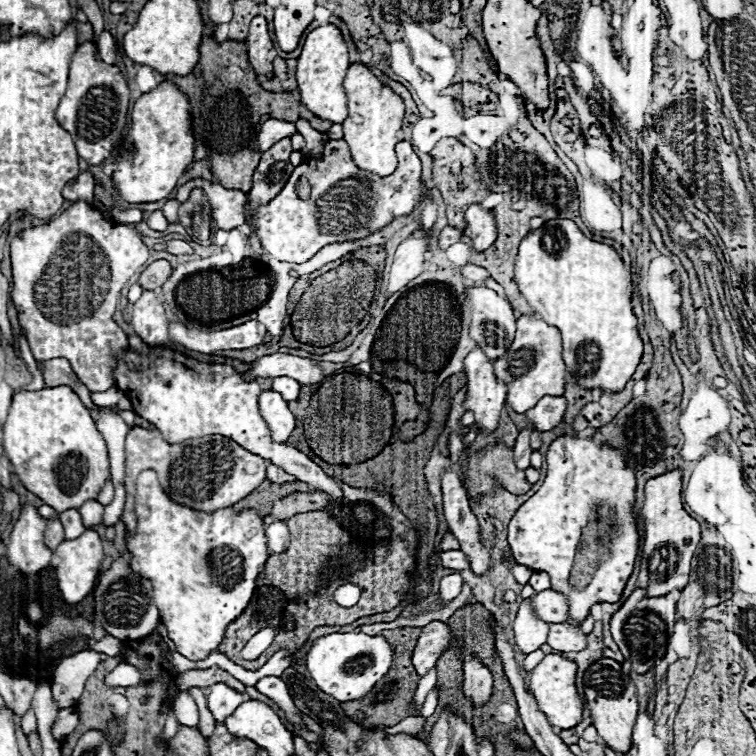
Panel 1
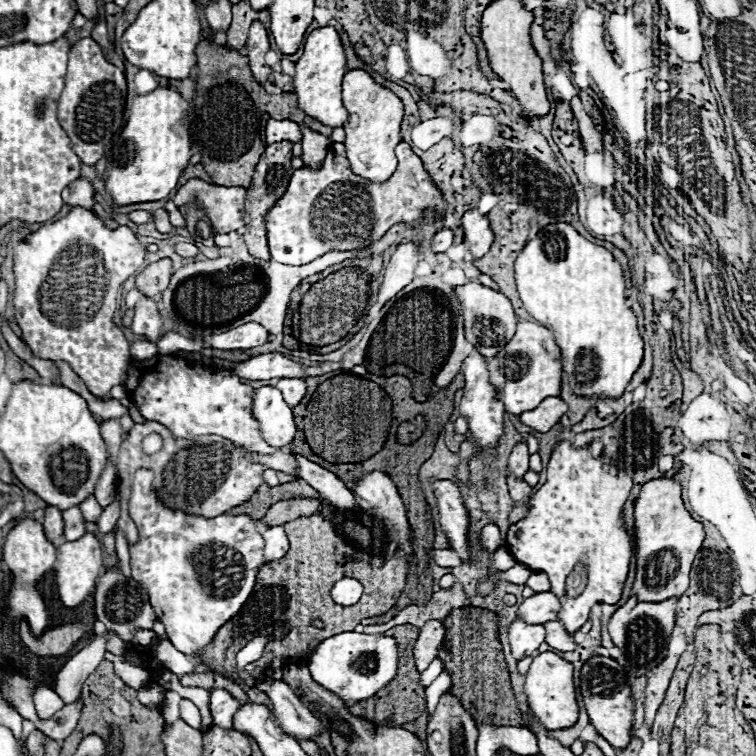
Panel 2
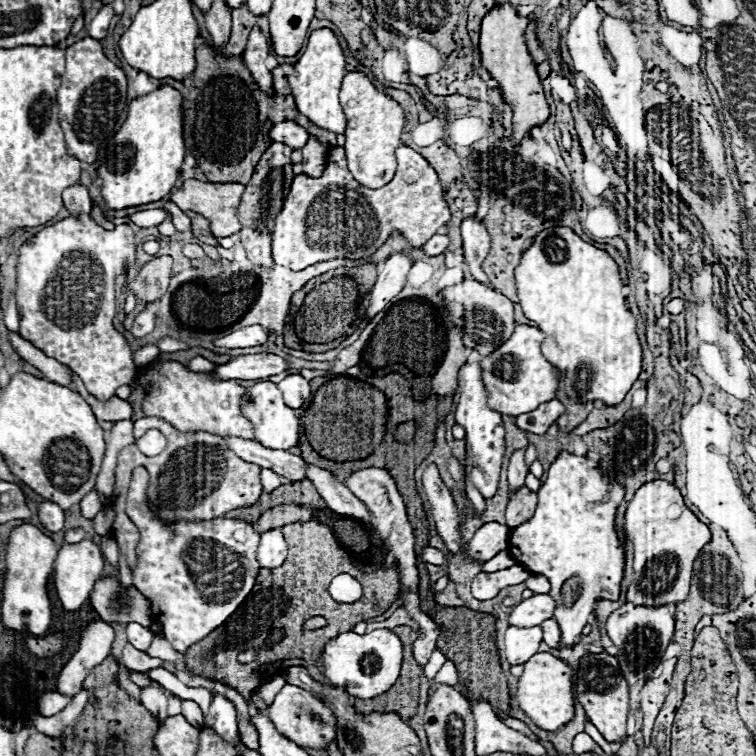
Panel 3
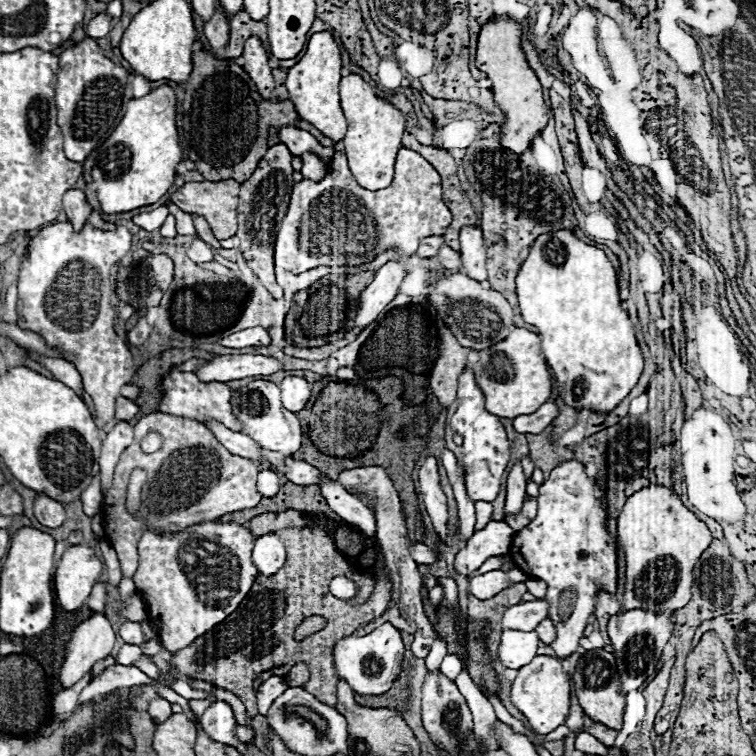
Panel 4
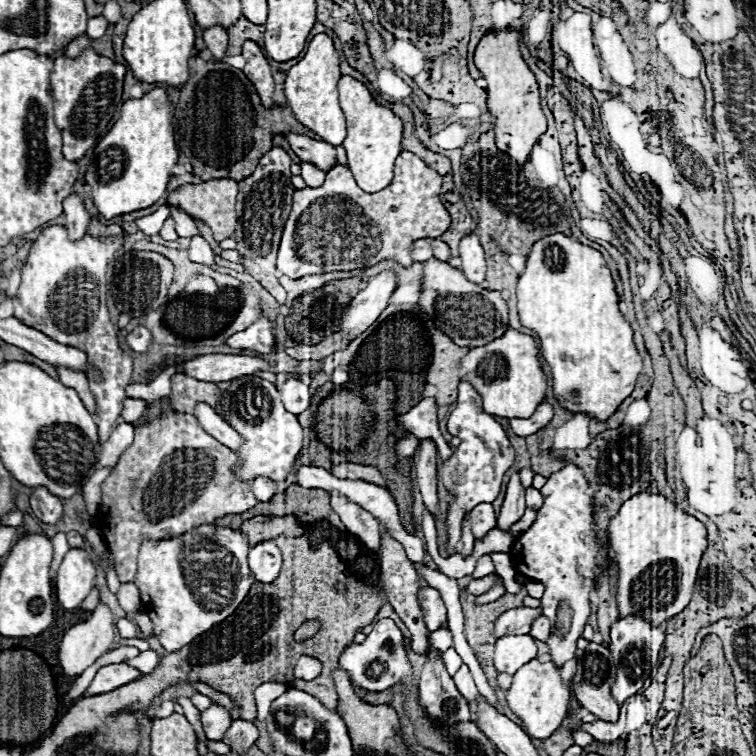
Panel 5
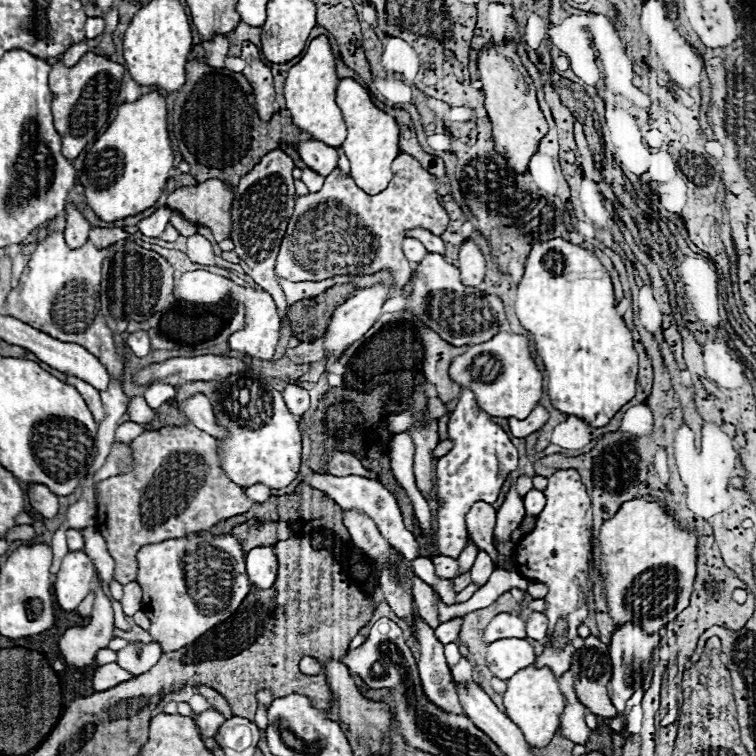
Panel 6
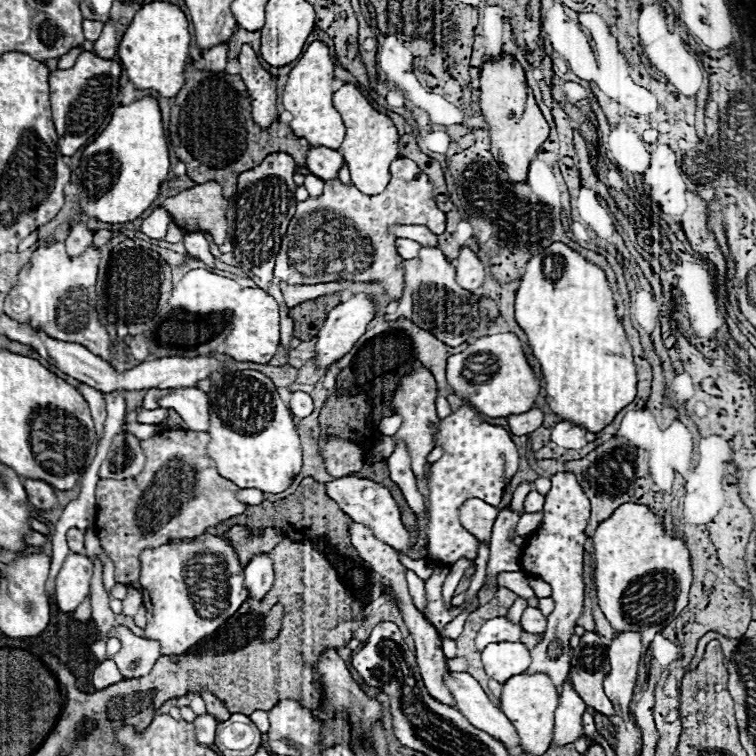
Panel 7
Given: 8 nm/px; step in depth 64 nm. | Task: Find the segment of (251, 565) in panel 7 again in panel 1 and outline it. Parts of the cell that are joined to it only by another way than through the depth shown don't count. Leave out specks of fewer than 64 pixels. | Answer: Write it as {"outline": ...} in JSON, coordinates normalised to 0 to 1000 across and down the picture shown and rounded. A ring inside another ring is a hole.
{"outline":[[[362,688],[352,698],[352,709],[354,709],[354,725],[360,733],[376,730],[378,720],[384,720],[384,704],[378,696],[378,688]]]}

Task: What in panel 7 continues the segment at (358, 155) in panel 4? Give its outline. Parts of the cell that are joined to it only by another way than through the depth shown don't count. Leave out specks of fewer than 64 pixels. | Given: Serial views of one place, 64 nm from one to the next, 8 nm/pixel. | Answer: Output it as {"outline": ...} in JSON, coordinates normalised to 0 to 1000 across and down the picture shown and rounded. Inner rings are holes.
{"outline":[[[452,111],[442,122],[442,140],[458,164],[458,183],[450,198],[463,220],[466,243],[481,257],[503,257],[516,241],[516,214],[526,209],[526,172],[521,161],[495,146],[468,111]]]}

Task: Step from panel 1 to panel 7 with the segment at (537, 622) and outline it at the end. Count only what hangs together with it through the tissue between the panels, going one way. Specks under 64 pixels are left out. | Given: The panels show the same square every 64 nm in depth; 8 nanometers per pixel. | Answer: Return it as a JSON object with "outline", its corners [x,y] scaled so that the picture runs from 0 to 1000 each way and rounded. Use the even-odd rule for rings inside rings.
{"outline":[[[653,849],[638,860],[638,876],[648,897],[669,902],[701,881],[701,860],[690,849]]]}

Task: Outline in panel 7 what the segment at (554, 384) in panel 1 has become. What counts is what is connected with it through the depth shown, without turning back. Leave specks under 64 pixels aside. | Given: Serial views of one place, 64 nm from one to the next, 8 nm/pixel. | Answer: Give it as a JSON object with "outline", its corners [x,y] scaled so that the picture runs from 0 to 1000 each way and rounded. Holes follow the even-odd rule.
{"outline":[[[675,439],[630,450],[614,466],[595,471],[590,497],[603,524],[622,529],[632,545],[648,553],[669,553],[675,548],[698,545],[714,519],[714,503],[696,476],[690,452]]]}

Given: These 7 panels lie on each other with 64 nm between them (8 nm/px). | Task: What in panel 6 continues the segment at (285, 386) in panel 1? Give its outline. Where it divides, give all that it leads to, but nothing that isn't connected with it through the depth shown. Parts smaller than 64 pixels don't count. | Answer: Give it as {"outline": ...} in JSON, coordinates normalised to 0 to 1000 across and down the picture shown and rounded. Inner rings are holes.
{"outline":[[[389,505],[376,513],[376,532],[378,532],[381,542],[384,542],[389,550],[399,550],[402,545],[410,542],[407,516],[405,516],[405,513],[397,513],[397,511],[389,508]]]}

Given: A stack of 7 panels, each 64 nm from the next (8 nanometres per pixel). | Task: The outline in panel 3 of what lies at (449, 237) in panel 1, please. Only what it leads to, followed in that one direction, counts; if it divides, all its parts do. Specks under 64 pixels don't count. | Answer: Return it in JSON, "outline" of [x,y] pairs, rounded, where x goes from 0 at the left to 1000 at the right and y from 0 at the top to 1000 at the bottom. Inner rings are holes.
{"outline":[[[574,310],[558,328],[561,328],[561,333],[566,339],[579,339],[579,336],[587,336],[590,333],[593,323],[595,323],[593,310]]]}

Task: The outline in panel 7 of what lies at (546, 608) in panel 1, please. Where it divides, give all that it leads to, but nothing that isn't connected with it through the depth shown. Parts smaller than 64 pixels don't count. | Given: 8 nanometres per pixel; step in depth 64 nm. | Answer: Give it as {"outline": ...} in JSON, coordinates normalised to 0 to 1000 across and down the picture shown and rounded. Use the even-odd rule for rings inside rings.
{"outline":[[[656,815],[635,831],[630,854],[638,860],[643,857],[643,852],[651,852],[659,847],[688,847],[688,836],[690,836],[688,825],[675,823],[669,815]]]}

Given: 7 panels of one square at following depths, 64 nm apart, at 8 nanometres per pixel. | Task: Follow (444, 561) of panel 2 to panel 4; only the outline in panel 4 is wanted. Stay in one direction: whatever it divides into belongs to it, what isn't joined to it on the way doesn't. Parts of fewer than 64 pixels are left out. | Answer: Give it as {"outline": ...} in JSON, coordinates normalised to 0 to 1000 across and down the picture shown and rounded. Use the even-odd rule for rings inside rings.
{"outline":[[[545,717],[545,735],[553,746],[574,746],[579,743],[579,733],[563,722],[563,720],[556,720],[556,717]]]}

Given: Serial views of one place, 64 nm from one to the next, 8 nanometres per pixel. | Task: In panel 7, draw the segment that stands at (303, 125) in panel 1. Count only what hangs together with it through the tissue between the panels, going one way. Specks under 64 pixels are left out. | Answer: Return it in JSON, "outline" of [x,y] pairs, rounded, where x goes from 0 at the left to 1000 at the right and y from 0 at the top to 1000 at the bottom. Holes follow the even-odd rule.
{"outline":[[[405,230],[402,246],[407,249],[410,259],[423,259],[426,257],[426,249],[429,249],[429,238],[421,235],[421,233],[415,233],[415,230]]]}

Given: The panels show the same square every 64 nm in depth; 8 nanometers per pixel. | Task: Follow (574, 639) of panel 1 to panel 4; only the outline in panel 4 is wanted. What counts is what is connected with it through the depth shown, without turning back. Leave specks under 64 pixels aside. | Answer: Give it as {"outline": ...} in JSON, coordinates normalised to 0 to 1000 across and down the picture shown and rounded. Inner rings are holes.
{"outline":[[[728,817],[717,820],[717,825],[712,825],[712,828],[709,828],[709,836],[712,836],[714,847],[717,847],[717,849],[722,849],[722,852],[730,852],[730,849],[733,849],[733,844],[735,844],[735,831],[733,831],[733,823],[730,823]]]}

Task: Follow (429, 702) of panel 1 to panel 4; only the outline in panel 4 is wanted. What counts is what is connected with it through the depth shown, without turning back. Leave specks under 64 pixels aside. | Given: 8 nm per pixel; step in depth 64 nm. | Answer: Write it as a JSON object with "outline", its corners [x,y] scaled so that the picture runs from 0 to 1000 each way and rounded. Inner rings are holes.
{"outline":[[[593,865],[582,881],[582,889],[595,897],[595,899],[603,899],[603,894],[611,889],[611,873],[606,873],[601,865]]]}

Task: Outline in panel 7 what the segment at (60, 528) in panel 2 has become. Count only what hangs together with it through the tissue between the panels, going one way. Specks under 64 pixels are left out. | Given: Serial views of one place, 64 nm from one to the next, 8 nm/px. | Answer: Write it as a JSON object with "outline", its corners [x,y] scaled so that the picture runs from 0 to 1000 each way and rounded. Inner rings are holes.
{"outline":[[[32,635],[32,646],[37,651],[37,661],[42,669],[53,675],[69,675],[74,669],[74,656],[66,640],[56,635]]]}

